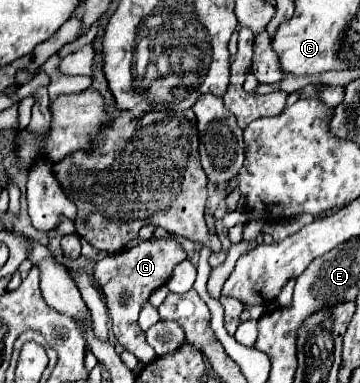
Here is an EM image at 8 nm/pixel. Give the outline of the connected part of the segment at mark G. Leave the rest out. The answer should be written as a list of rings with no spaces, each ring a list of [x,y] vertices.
[[[167,233],[163,237],[151,237],[147,241],[141,241],[129,249],[123,249],[123,253],[117,253],[115,257],[103,257],[95,263],[95,279],[103,287],[103,293],[107,297],[107,307],[109,307],[109,313],[113,319],[115,337],[127,351],[131,351],[145,365],[153,361],[155,351],[153,351],[153,347],[147,345],[145,333],[137,325],[139,311],[141,311],[143,303],[149,299],[149,295],[157,287],[161,287],[169,281],[173,267],[177,263],[181,263],[185,257],[187,257],[187,253],[181,247],[181,243],[171,233]]]

